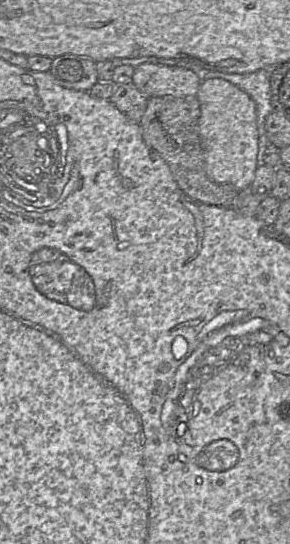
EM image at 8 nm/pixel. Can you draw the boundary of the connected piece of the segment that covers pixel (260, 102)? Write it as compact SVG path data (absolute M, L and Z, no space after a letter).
M191 65L191 68L186 68L192 70L200 80L205 80L208 78L221 78L231 82L232 84L236 85L243 91L245 91L255 102L256 104L256 116L257 116L257 129L258 129L258 153L257 153L257 163L258 166L262 166L265 164L264 162L264 153L266 148L270 143L269 139L266 135L265 130L265 121L267 116L273 111L273 106L271 104L270 99L270 77L272 73L272 69L259 69L252 73L245 73L245 74L236 74L236 73L224 73L218 71L210 71L201 68L198 65Z

